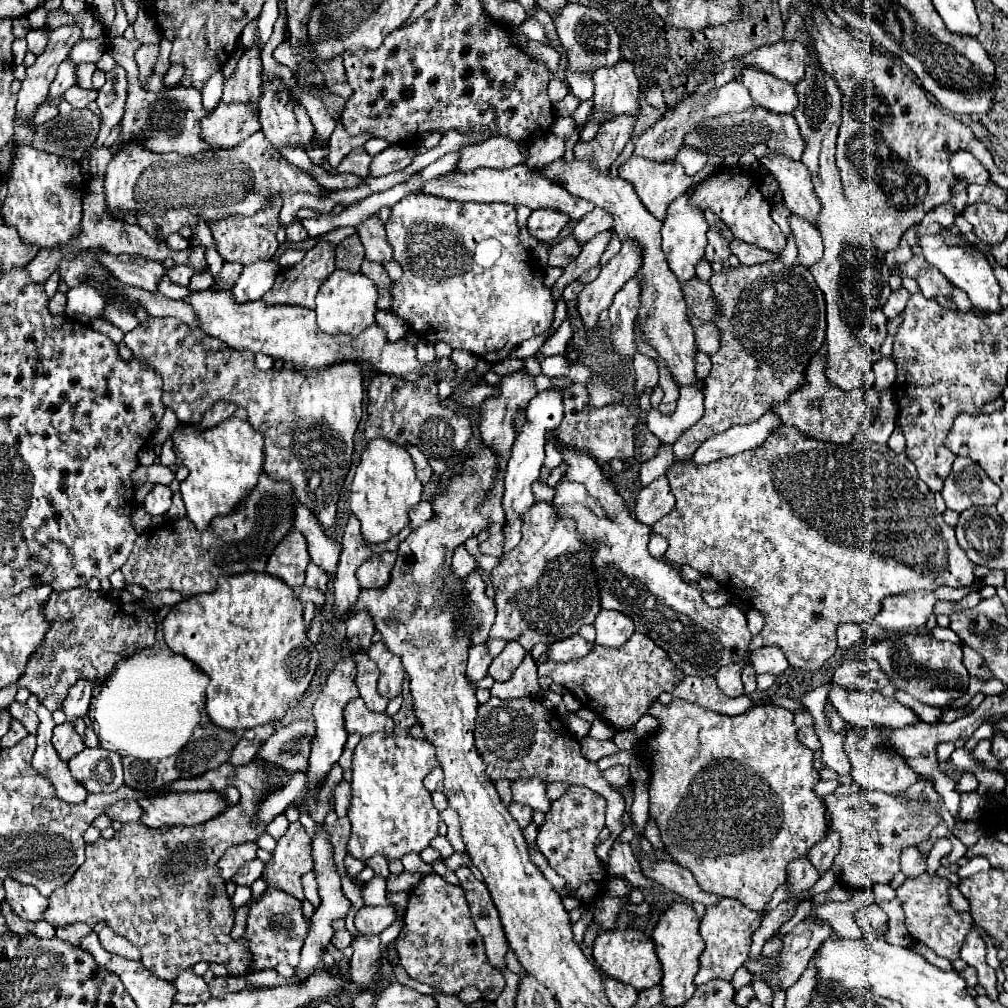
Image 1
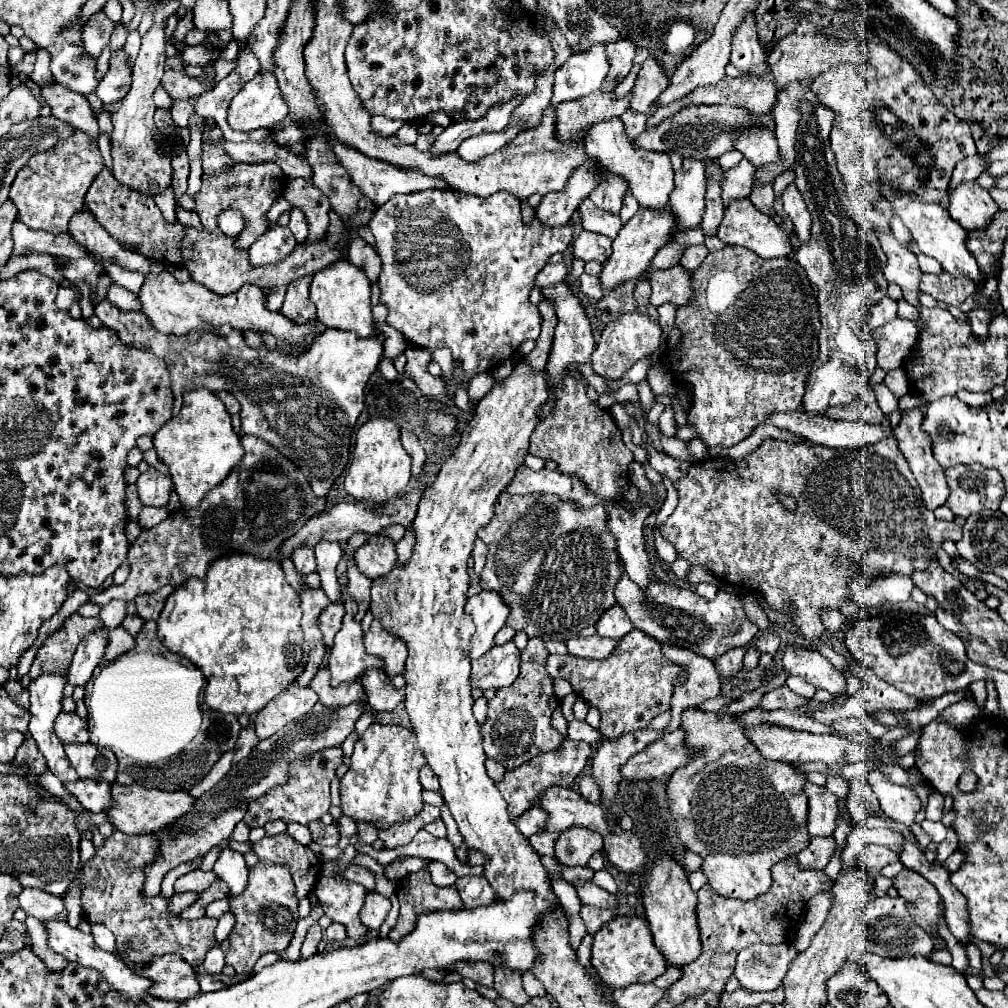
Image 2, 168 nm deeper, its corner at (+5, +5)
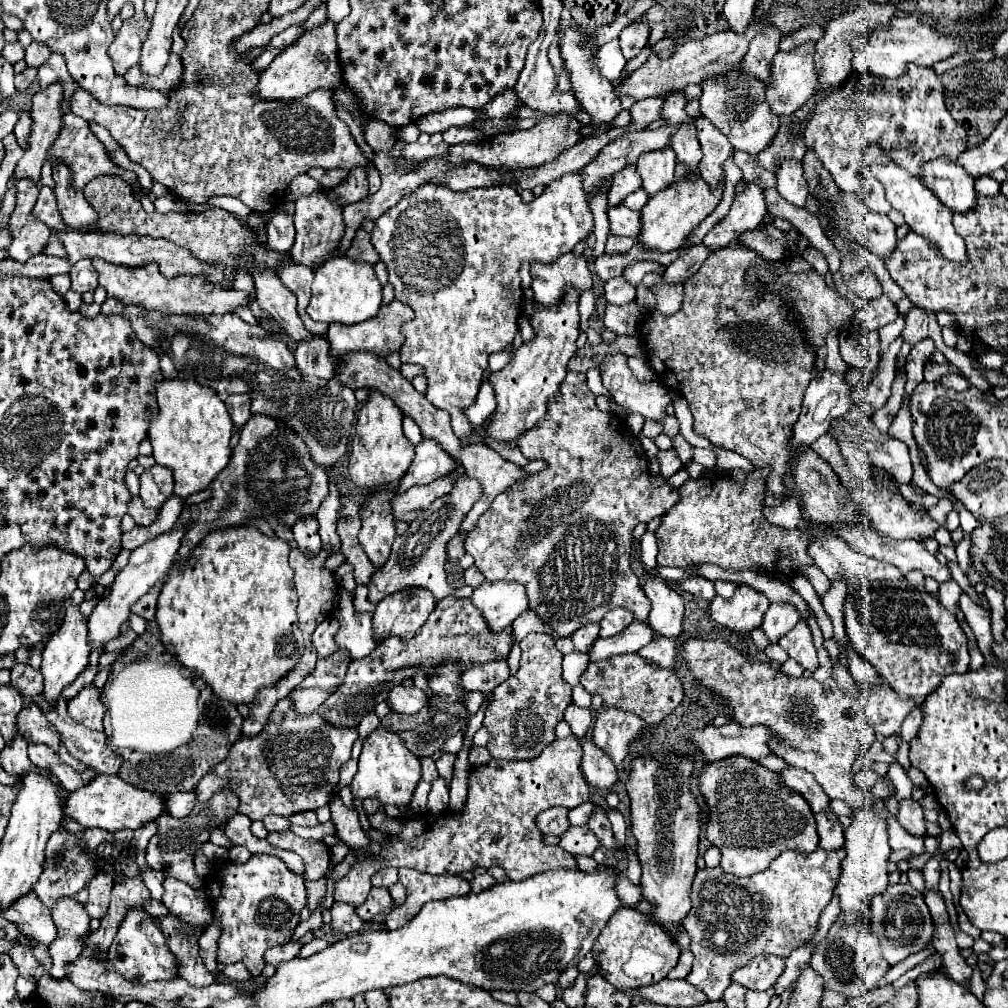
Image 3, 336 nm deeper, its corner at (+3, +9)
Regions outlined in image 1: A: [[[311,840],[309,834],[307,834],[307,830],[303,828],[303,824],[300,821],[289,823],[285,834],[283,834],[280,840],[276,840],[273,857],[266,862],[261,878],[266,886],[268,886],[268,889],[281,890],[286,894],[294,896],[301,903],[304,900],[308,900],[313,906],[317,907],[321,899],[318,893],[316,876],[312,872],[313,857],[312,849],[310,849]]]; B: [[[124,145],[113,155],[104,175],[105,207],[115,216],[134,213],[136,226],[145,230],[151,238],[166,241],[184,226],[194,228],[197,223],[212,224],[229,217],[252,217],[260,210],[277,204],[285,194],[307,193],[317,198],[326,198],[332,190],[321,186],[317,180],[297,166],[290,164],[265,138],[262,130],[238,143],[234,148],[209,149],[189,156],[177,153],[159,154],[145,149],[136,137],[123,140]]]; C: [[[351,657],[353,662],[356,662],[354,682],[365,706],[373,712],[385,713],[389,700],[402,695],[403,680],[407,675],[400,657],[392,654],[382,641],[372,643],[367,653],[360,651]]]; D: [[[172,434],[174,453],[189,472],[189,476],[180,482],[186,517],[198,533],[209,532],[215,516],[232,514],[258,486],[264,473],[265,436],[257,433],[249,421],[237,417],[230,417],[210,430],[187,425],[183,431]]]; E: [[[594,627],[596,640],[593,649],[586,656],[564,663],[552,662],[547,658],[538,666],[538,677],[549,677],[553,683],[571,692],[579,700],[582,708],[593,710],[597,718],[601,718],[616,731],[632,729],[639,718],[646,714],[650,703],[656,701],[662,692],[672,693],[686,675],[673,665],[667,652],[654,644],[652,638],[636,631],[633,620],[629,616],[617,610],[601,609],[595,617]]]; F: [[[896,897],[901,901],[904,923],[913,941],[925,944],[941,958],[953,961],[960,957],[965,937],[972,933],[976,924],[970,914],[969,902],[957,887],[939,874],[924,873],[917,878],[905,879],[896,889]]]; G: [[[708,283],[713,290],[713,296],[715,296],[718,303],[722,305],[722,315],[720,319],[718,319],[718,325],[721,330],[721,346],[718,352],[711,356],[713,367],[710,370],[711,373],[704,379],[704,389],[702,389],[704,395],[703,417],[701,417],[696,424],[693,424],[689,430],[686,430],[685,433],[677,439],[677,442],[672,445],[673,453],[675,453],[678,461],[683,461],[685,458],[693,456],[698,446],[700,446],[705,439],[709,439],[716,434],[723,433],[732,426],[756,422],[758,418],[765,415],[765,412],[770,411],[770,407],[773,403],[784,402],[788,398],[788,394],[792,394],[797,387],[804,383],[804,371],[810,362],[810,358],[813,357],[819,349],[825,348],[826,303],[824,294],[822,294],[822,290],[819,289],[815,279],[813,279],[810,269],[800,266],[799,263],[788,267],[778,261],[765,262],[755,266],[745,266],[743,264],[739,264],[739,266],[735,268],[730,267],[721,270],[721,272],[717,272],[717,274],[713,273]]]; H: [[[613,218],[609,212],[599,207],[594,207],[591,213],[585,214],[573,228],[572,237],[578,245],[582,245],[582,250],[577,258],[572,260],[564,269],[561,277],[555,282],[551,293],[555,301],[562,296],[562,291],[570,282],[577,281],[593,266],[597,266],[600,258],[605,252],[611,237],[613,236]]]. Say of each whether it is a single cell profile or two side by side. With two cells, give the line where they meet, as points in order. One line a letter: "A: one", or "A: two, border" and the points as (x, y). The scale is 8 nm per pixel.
A: two, border (311, 871), (307, 871), (300, 878), (306, 899)
B: one
C: two, border (366, 653), (377, 668), (376, 691), (381, 696), (389, 699)
D: one
E: two, border (635, 630), (621, 645), (616, 647), (595, 643)
F: two, border (953, 886), (949, 890), (952, 906), (956, 910), (969, 911)
G: one
H: two, border (610, 229), (600, 231), (582, 245)

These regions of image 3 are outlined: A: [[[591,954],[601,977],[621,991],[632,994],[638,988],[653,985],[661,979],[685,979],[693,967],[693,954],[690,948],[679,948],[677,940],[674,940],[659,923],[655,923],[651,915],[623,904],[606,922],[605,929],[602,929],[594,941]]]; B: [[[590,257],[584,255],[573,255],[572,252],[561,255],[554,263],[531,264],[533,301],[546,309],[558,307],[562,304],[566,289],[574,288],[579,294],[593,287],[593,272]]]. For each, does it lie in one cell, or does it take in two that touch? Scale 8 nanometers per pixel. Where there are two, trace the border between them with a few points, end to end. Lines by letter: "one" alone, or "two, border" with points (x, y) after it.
A: two, border (681, 949), (677, 962), (667, 973), (667, 977)
B: one

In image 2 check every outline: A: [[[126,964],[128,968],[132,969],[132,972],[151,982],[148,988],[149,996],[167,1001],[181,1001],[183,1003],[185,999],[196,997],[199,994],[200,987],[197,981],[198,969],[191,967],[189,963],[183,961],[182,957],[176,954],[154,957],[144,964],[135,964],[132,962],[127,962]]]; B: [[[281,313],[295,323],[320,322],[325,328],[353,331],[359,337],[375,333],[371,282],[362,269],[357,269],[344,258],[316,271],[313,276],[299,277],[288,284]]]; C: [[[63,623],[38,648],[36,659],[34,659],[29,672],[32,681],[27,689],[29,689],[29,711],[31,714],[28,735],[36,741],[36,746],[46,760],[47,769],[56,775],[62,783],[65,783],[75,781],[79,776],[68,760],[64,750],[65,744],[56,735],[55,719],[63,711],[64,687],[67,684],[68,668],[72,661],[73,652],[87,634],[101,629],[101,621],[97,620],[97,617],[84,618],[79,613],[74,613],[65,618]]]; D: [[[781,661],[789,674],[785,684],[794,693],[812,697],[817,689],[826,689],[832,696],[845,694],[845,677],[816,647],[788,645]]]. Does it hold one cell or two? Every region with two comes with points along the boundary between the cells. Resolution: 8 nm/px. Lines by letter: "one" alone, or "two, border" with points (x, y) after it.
A: one
B: two, border (313, 276), (309, 283), (308, 298), (314, 305), (317, 321)
C: two, border (67, 669), (54, 672), (43, 671), (32, 680)
D: two, border (789, 675), (801, 676), (816, 689)

